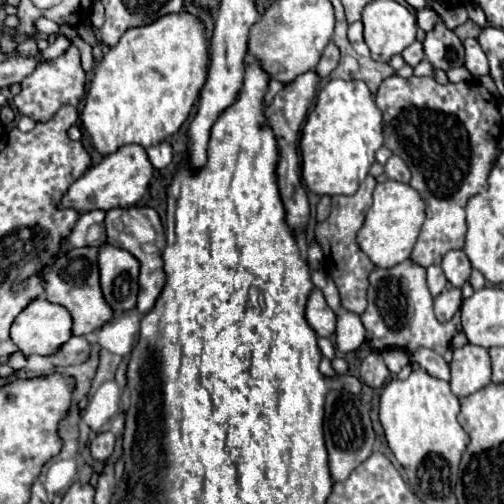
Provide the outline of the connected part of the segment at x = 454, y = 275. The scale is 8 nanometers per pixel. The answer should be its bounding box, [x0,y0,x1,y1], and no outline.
[441,250,471,288]

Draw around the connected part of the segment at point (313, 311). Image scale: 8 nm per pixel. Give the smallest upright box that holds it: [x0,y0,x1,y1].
[305,290,335,338]

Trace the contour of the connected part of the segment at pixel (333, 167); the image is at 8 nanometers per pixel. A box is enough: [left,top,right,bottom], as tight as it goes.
[301,80,383,196]

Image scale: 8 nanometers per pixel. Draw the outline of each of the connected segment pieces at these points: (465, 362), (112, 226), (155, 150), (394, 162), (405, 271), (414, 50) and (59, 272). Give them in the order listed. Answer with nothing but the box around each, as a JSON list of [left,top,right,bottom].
[[451,344,491,396],[105,206,165,314],[147,142,173,170],[385,156,411,182],[361,260,461,354],[401,42,425,66],[45,248,113,336]]

